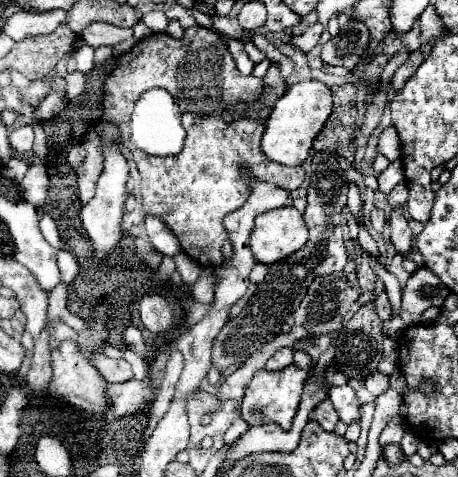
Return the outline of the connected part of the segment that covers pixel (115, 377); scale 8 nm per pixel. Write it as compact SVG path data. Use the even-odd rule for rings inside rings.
M94 352L90 354L90 362L104 376L106 382L126 382L132 378L132 368L124 358L114 360L102 352Z

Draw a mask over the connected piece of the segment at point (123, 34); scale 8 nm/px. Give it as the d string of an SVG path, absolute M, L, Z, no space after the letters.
M92 22L90 26L84 28L82 38L88 46L98 48L98 46L116 46L118 42L130 40L132 28L120 28L114 24L106 24L106 22Z

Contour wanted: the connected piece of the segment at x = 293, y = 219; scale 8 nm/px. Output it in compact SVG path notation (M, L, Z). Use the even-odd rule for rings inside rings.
M294 206L276 208L256 218L250 248L262 264L272 264L300 250L308 240L302 214Z

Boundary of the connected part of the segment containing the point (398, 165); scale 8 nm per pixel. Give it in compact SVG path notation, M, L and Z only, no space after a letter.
M394 160L394 162L390 162L390 166L384 172L380 172L380 176L378 176L378 190L384 192L384 194L388 194L402 180L404 180L402 162Z

